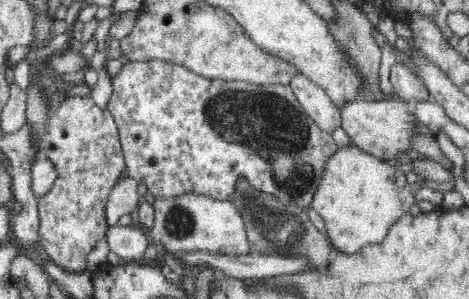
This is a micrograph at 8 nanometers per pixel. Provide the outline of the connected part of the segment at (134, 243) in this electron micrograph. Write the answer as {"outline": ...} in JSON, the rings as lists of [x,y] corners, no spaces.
{"outline":[[[116,224],[112,228],[108,227],[105,237],[109,244],[109,250],[127,262],[142,262],[144,252],[151,243],[145,229],[122,226],[121,224]]]}

